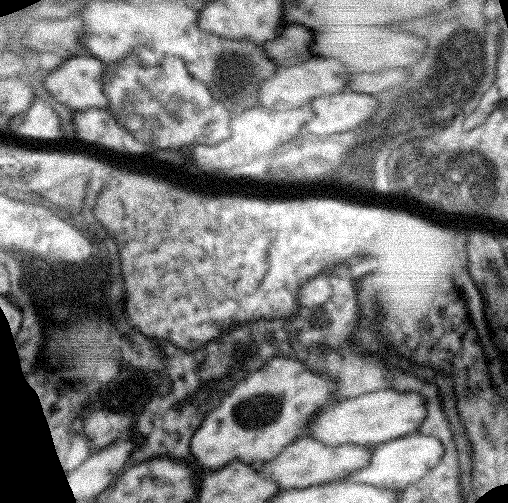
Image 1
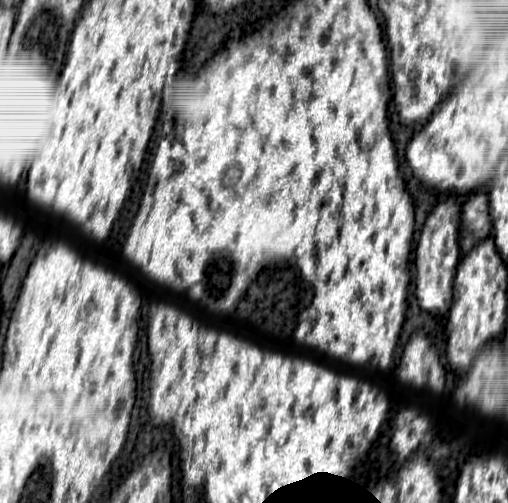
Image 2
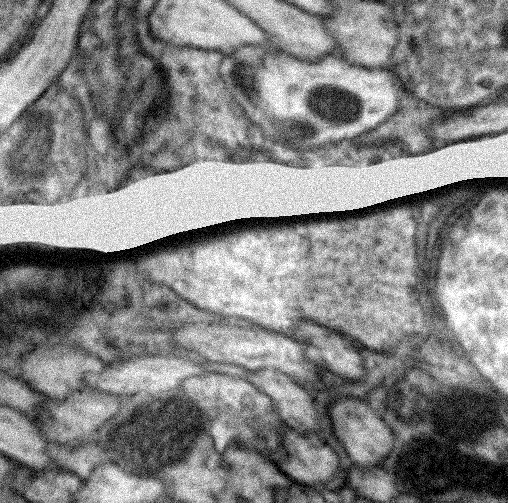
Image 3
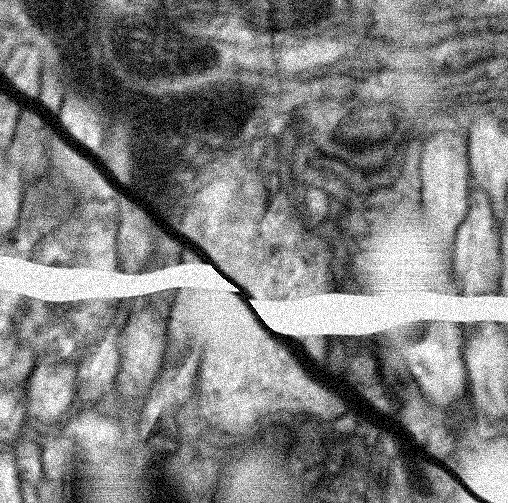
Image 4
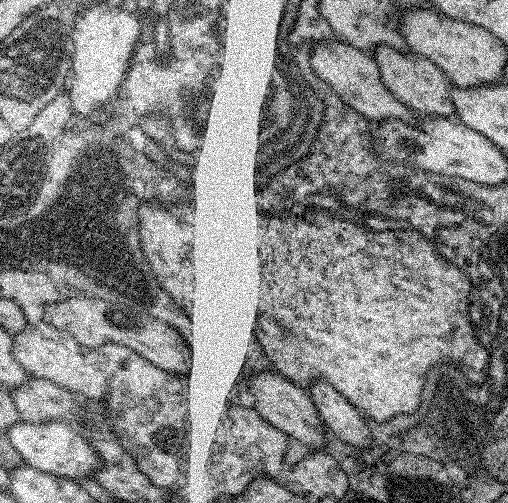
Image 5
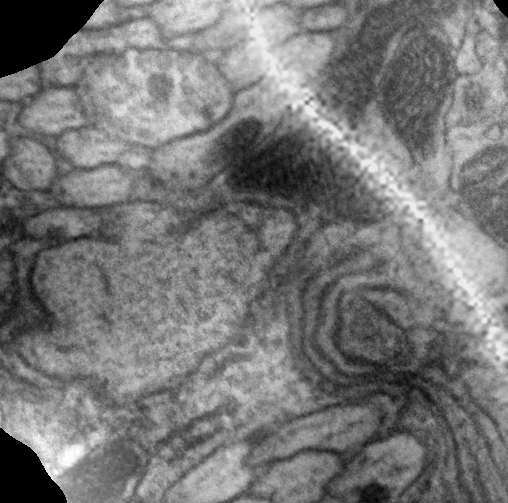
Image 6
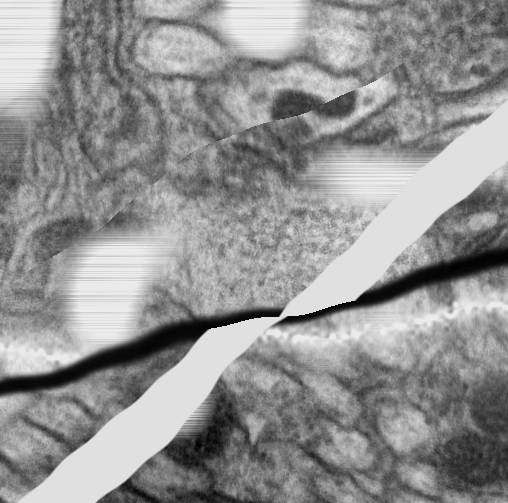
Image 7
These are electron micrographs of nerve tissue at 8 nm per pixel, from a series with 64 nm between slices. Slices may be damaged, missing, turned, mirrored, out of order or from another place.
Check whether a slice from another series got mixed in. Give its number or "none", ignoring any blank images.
2

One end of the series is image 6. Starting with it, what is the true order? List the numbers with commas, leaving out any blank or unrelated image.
6, 5, 4, 1, 7, 3

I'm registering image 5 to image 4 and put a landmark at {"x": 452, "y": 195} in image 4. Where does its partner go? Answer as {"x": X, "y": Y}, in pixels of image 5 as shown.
{"x": 355, "y": 68}

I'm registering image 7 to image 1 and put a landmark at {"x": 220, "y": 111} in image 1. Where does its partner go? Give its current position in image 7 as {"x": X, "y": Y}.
{"x": 226, "y": 388}

